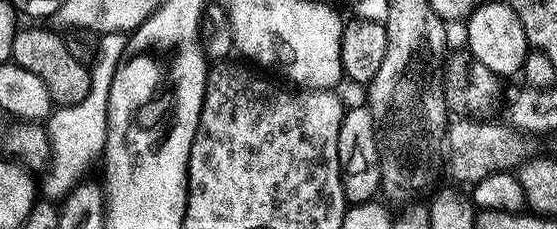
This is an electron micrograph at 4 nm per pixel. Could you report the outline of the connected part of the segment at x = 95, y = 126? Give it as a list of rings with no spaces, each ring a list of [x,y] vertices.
[[[123,32],[100,35],[97,49],[90,63],[89,95],[81,103],[58,107],[47,120],[45,129],[51,140],[52,162],[44,173],[41,190],[49,198],[61,198],[79,184],[91,162],[104,153],[108,134],[108,100],[113,76],[127,47],[128,35]]]

